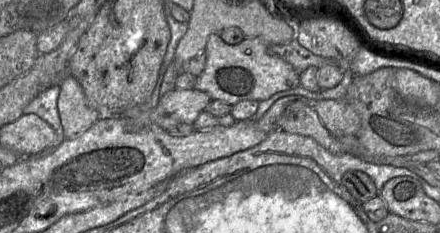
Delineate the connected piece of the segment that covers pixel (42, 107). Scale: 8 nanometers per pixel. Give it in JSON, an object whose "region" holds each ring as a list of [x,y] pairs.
{"region":[[[56,83],[42,91],[23,110],[25,114],[37,114],[53,127],[57,134],[55,147],[65,140],[57,106],[59,93],[60,84]]]}

